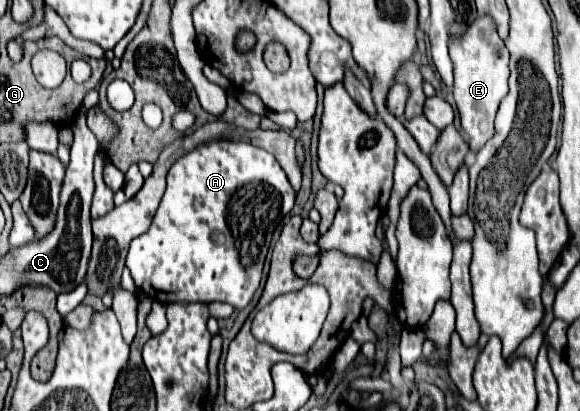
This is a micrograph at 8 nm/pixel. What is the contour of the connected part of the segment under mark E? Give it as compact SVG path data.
M489 16L477 18L461 38L453 38L449 42L451 58L455 64L455 86L453 98L457 106L457 114L461 120L461 128L467 134L467 144L471 152L477 152L485 146L487 140L495 134L495 114L501 100L507 96L507 78L509 78L509 52L503 40L497 34L495 24Z

